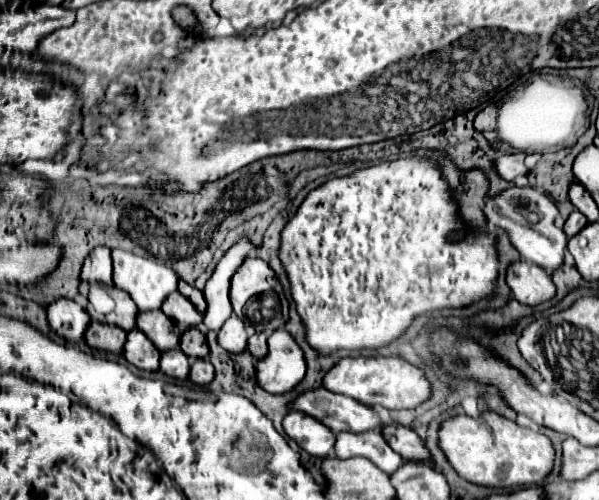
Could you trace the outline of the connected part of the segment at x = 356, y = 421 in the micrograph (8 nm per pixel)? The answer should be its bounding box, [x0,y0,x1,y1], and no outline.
[292,388,384,434]

